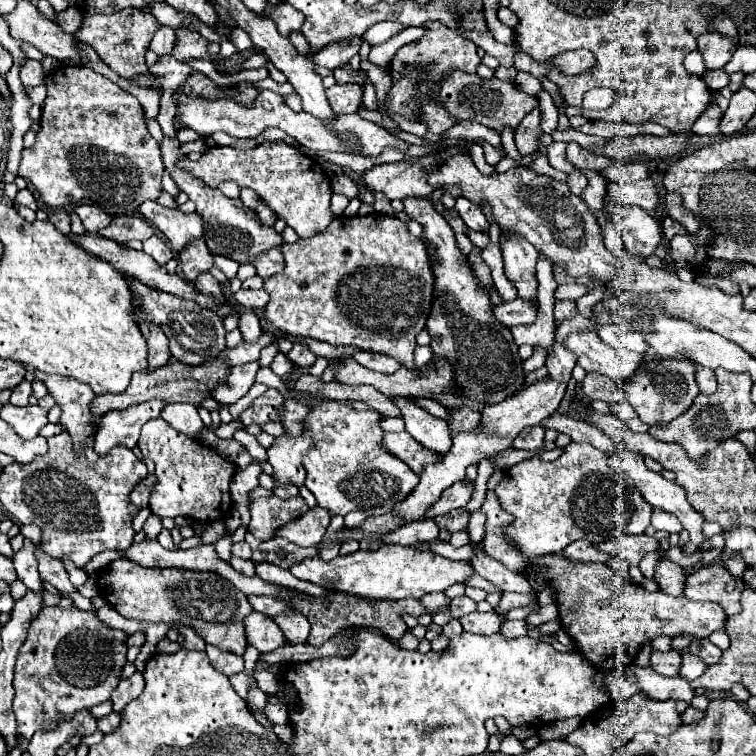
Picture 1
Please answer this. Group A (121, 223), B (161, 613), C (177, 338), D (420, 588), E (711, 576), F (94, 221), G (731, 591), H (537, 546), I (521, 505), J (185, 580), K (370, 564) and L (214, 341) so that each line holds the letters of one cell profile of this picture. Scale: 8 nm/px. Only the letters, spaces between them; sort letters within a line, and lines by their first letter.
A
B J
C L
D K
E G
F
H I

